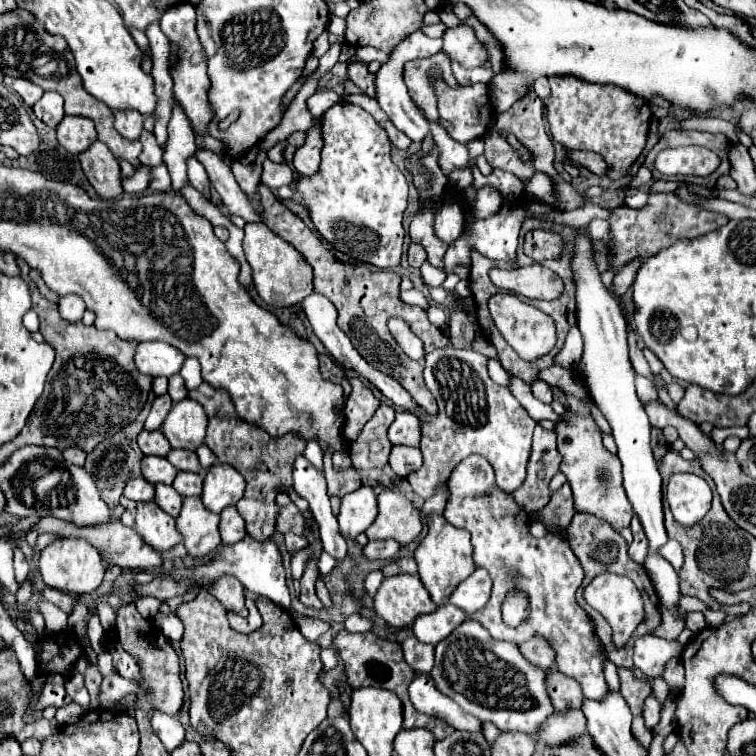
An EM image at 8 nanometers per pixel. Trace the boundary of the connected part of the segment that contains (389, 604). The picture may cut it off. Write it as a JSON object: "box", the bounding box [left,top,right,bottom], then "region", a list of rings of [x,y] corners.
{"box":[373,574,437,628],"region":[[[399,574],[385,578],[373,598],[373,608],[377,616],[395,628],[405,628],[413,624],[419,614],[437,610],[417,574]]]}

